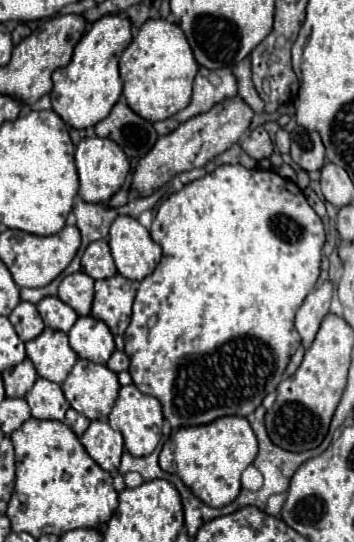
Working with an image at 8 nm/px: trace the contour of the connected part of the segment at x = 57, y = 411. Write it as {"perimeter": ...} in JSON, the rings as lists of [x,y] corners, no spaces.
{"perimeter":[[[44,378],[36,380],[34,388],[26,396],[26,402],[32,408],[32,416],[40,420],[64,420],[64,414],[70,408],[62,388]]]}

